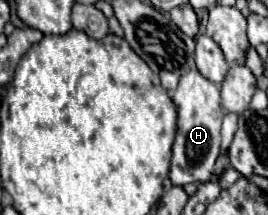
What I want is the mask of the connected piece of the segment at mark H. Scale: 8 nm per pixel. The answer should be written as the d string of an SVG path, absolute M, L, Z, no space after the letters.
M192 69L184 77L180 77L172 101L178 109L178 131L172 145L170 181L172 185L204 183L212 177L212 169L220 153L220 123L224 117L224 111L220 107L220 89Z

